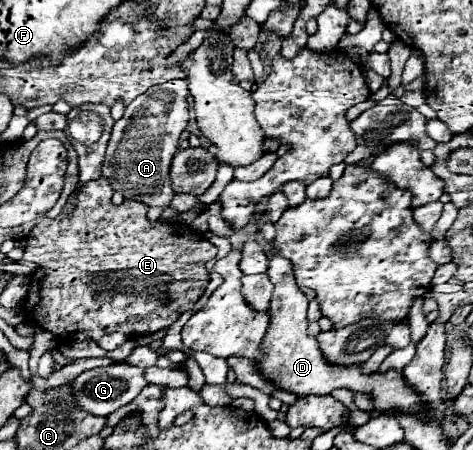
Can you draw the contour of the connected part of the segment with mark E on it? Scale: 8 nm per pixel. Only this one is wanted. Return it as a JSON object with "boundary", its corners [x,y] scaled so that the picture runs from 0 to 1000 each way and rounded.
{"boundary":[[[207,396],[207,400],[195,400],[186,409],[178,409],[178,418],[169,422],[165,431],[165,444],[161,444],[161,462],[152,476],[131,476],[123,484],[93,484],[89,493],[80,493],[68,516],[63,516],[63,533],[59,533],[59,547],[55,547],[55,560],[47,569],[47,582],[68,582],[76,591],[76,600],[68,604],[63,613],[63,640],[59,640],[59,662],[51,671],[51,693],[63,711],[72,711],[85,729],[101,733],[106,742],[114,742],[114,751],[127,760],[127,764],[144,764],[144,760],[173,760],[173,756],[199,756],[207,760],[220,742],[233,742],[233,738],[258,738],[266,747],[309,747],[309,742],[326,742],[351,724],[359,724],[372,702],[381,702],[385,693],[402,689],[414,667],[431,653],[436,636],[440,636],[440,600],[436,600],[436,582],[448,578],[457,564],[461,564],[461,551],[436,533],[436,529],[423,529],[414,520],[406,520],[402,502],[393,498],[376,498],[376,493],[317,493],[309,484],[313,476],[313,458],[304,449],[292,449],[292,444],[262,444],[258,453],[243,458],[237,453],[237,413],[224,396]]]}

